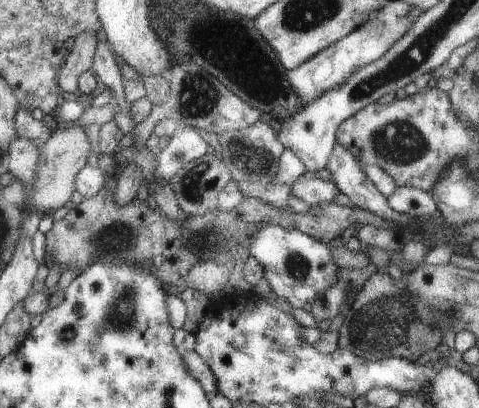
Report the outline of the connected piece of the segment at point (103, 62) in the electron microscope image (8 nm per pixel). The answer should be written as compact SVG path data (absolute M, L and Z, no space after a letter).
M106 39L98 42L94 56L93 70L98 74L102 87L109 87L117 95L122 95L124 80L121 78L121 71L117 67L115 52Z

